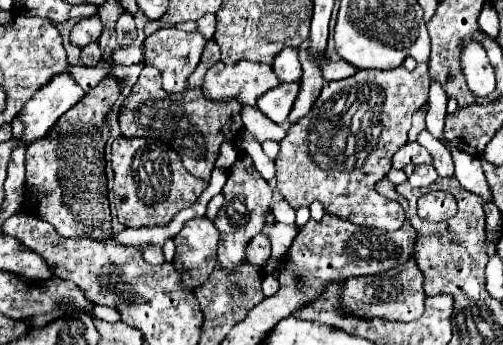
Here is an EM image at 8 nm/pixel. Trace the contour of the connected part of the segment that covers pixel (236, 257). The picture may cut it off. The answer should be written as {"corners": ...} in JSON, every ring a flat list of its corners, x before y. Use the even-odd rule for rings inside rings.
{"corners":[[240,153,240,159,230,167,226,185,222,189,224,205,220,207,214,225,220,231,220,243,218,243,218,261,226,269,234,269,236,265,244,263,244,249,248,241,260,233,260,229,266,223,266,215,270,211,272,201,272,187,268,181,262,179,262,175,256,171,252,157,248,153]]}

